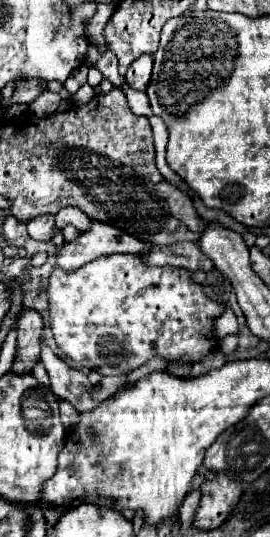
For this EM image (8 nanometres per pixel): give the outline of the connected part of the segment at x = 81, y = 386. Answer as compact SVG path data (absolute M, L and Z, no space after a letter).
M40 342L40 346L42 346L40 362L48 370L52 392L60 398L66 398L74 408L92 408L92 404L96 404L96 400L104 400L104 398L112 396L112 392L116 392L128 380L128 374L104 376L100 384L92 386L88 382L86 374L82 374L76 368L70 368L64 360L60 360L46 346L46 342Z

